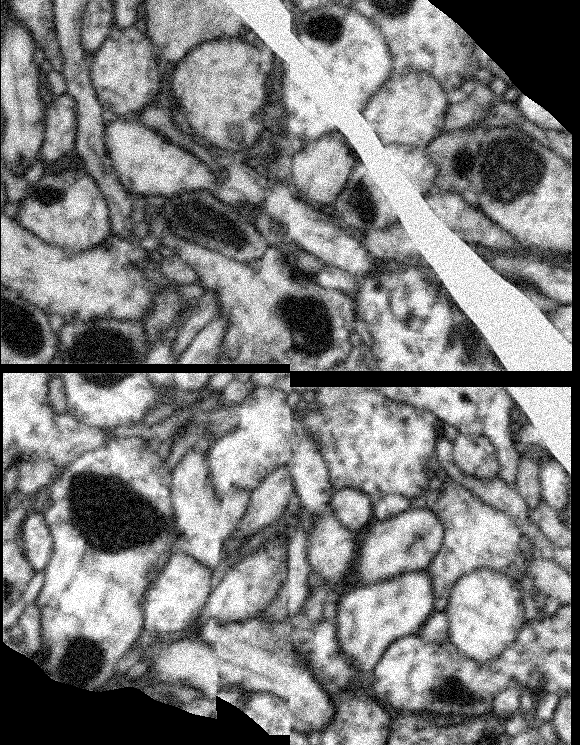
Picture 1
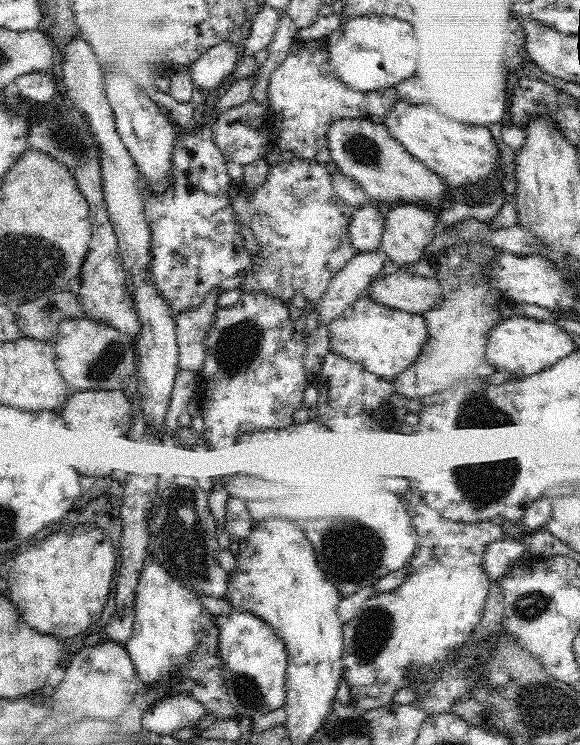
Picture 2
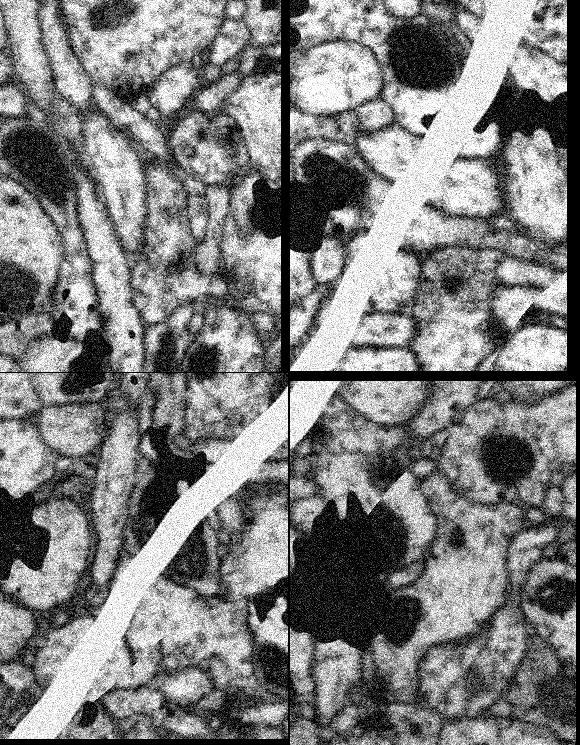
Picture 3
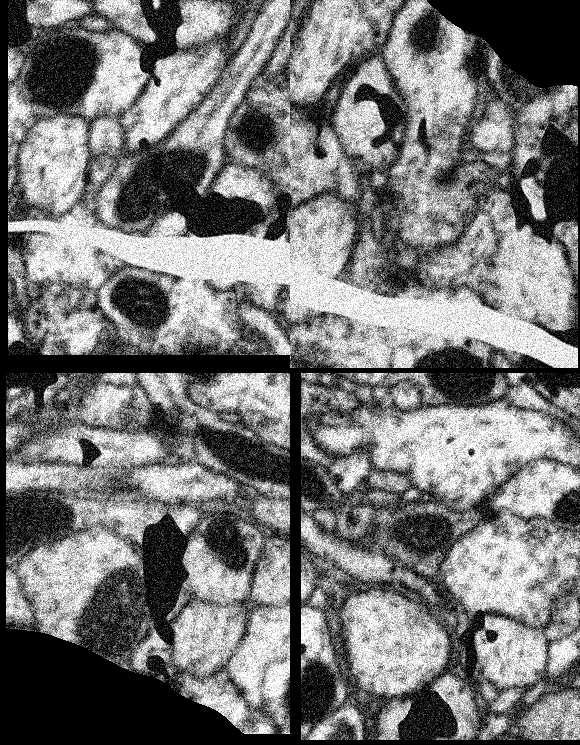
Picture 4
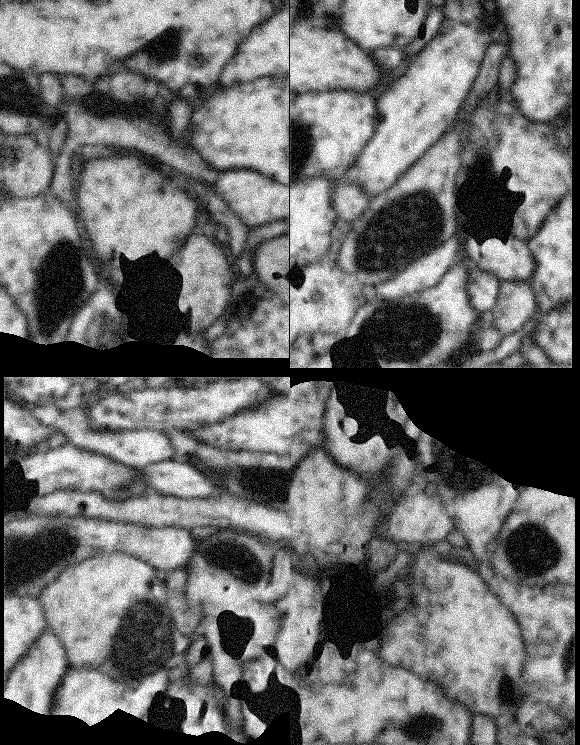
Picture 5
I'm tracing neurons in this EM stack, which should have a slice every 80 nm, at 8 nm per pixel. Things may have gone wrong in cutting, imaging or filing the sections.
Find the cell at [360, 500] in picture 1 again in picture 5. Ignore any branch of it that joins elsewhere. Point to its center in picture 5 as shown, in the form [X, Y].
[483, 285]

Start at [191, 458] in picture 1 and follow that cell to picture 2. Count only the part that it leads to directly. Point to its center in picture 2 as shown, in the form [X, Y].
[457, 333]

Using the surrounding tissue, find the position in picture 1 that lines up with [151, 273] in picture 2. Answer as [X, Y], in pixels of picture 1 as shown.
[414, 290]

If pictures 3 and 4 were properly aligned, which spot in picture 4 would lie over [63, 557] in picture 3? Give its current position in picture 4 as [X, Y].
[407, 629]

